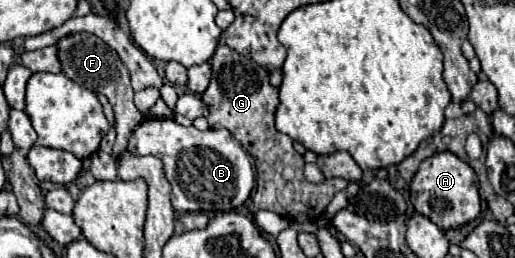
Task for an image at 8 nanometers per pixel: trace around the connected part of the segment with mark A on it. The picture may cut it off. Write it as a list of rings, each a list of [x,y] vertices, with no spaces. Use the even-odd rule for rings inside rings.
[[[451,151],[435,153],[433,157],[425,159],[419,165],[419,171],[411,181],[411,203],[419,215],[429,217],[441,229],[461,227],[477,219],[481,213],[477,175],[455,153]]]

